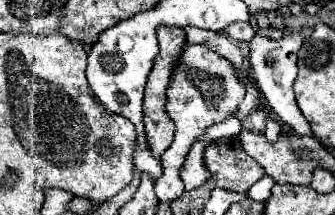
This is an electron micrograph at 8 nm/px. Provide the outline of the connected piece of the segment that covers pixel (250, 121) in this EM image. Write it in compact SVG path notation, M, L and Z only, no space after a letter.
M260 97L260 107L242 119L242 129L250 131L250 133L264 133L268 119L276 119L276 115L272 109L268 109L266 99Z

